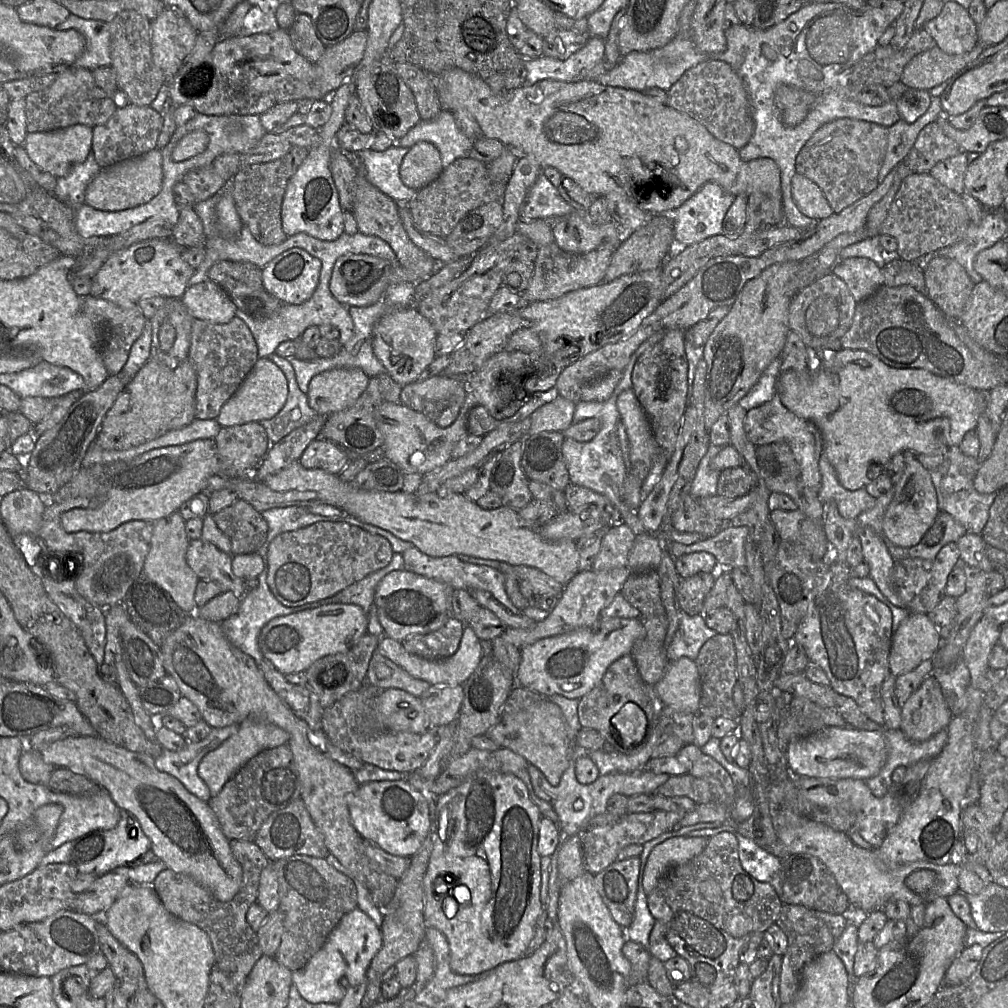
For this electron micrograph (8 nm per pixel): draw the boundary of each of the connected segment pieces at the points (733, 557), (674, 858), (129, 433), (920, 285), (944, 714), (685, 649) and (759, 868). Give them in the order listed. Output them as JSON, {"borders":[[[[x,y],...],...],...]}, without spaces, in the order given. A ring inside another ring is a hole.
{"borders":[[[[746,526],[726,527],[717,535],[705,538],[693,544],[665,541],[665,547],[674,558],[694,552],[709,552],[718,562],[718,570],[731,570],[735,567],[746,566],[745,543],[749,535]]],[[[672,837],[655,846],[647,858],[643,873],[644,892],[650,892],[658,880],[672,867],[698,856],[706,847],[705,837]]],[[[187,358],[175,369],[149,359],[106,413],[95,443],[105,450],[126,450],[189,425],[195,417],[197,373]]],[[[897,257],[891,259],[883,268],[886,287],[909,285],[925,294],[924,265],[917,262],[904,261]]],[[[930,674],[902,704],[900,730],[908,739],[922,742],[946,729],[952,717],[939,681]]],[[[679,608],[679,627],[666,648],[669,661],[688,657],[695,660],[701,647],[718,633],[706,625],[704,614],[690,616]]],[[[737,830],[734,835],[743,869],[760,882],[770,884],[782,901],[781,860]]]]}

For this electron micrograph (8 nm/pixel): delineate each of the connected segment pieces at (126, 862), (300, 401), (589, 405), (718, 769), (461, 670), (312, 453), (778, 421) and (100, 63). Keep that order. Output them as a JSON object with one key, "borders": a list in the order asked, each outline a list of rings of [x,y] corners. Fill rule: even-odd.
{"borders":[[[[120,809],[121,819],[111,830],[95,830],[77,839],[51,849],[42,859],[41,865],[52,863],[68,864],[79,873],[100,876],[117,867],[135,867],[145,863],[140,858],[151,849],[151,842],[143,832],[139,821],[125,810]]],[[[276,353],[269,357],[284,373],[288,383],[287,400],[283,408],[272,419],[261,420],[271,444],[275,444],[291,431],[319,416],[308,404],[307,394],[303,393],[296,380],[295,371],[287,358]]],[[[655,332],[635,350],[623,370],[620,382],[615,387],[613,394],[606,401],[579,401],[576,403],[573,423],[579,423],[588,418],[598,418],[602,423],[602,427],[597,435],[588,442],[579,442],[571,438],[565,438],[562,445],[562,454],[569,473],[570,483],[586,487],[607,497],[612,505],[620,512],[624,520],[629,515],[631,508],[628,507],[624,500],[624,480],[627,469],[622,457],[617,434],[617,424],[621,421],[621,418],[616,401],[622,391],[632,388],[632,371],[639,356],[661,340],[664,332]]],[[[686,744],[676,755],[692,776],[707,780],[714,799],[731,808],[736,798],[736,785],[729,773],[712,757],[705,755],[695,744]]],[[[466,625],[463,630],[462,639],[457,651],[450,657],[442,659],[425,659],[409,653],[402,642],[382,635],[376,649],[382,656],[387,657],[395,664],[406,670],[411,676],[424,680],[433,686],[442,685],[462,685],[475,671],[483,657],[481,640],[470,625]]],[[[319,437],[307,446],[298,461],[306,469],[322,469],[338,475],[351,458],[352,456],[339,445]]],[[[778,380],[773,398],[747,411],[744,420],[744,429],[749,441],[755,446],[777,442],[786,443],[799,465],[800,480],[808,488],[818,492],[821,486],[821,474],[819,470],[819,459],[822,454],[821,433],[813,422],[798,417],[783,405],[780,393],[778,392]]],[[[70,13],[68,18],[55,29],[74,29],[86,40],[85,50],[71,66],[90,71],[111,65],[111,40],[109,24],[100,20],[84,19]]]]}

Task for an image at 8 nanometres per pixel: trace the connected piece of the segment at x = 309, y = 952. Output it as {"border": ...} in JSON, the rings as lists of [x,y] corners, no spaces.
{"border":[[[298,855],[271,862],[278,879],[279,910],[284,916],[284,931],[274,958],[293,972],[308,963],[343,916],[357,907],[357,888],[325,858]]]}

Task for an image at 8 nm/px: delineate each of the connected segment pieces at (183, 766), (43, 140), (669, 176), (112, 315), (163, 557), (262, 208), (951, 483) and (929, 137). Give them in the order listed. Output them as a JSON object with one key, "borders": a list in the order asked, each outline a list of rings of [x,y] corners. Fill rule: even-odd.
{"borders":[[[[239,724],[222,728],[211,727],[210,733],[200,742],[187,742],[178,751],[163,749],[155,759],[155,767],[158,771],[178,779],[191,794],[207,802],[211,795],[207,785],[198,776],[199,763],[207,753],[216,750],[226,739],[234,735],[238,728]]],[[[77,124],[62,129],[27,133],[23,147],[29,158],[56,178],[66,176],[91,152],[93,128]]],[[[456,67],[446,70],[439,78],[444,86],[446,86],[459,102],[474,116],[480,125],[483,136],[500,140],[507,147],[515,150],[519,155],[532,156],[542,168],[553,167],[557,169],[561,172],[563,177],[571,178],[583,190],[593,196],[605,197],[608,194],[616,194],[634,203],[639,209],[651,215],[673,215],[687,199],[695,194],[707,182],[717,183],[725,192],[733,196],[762,193],[773,200],[782,201],[780,169],[774,160],[770,158],[759,158],[752,161],[743,161],[739,156],[739,151],[735,147],[715,138],[703,124],[691,118],[686,113],[679,112],[669,107],[667,104],[663,105],[658,103],[643,92],[621,87],[606,86],[593,80],[560,81],[546,79],[530,86],[521,86],[495,93],[490,88],[487,80]]],[[[91,295],[80,297],[80,310],[87,318],[101,327],[101,356],[109,375],[117,375],[123,370],[133,343],[143,332],[146,317],[139,307],[124,306]]],[[[178,511],[154,522],[150,550],[144,561],[143,574],[167,591],[186,614],[194,614],[198,608],[194,598],[195,590],[200,579],[186,561],[189,542],[190,539],[185,532],[185,520]]],[[[293,147],[278,160],[240,168],[232,178],[232,193],[239,216],[254,238],[269,246],[284,242],[288,236],[282,228],[282,204],[290,178],[307,158],[310,149]]],[[[953,445],[948,447],[943,463],[929,471],[936,490],[940,512],[950,514],[954,520],[965,527],[968,533],[972,534],[982,533],[989,518],[989,508],[997,494],[997,492],[982,494],[975,489],[973,479],[980,466],[981,462],[977,458],[965,455],[958,445]],[[970,470],[973,471],[973,475],[966,478],[964,475],[967,475]]],[[[937,122],[926,125],[902,163],[912,173],[928,173],[938,162],[961,153],[959,146],[945,135]]]]}

